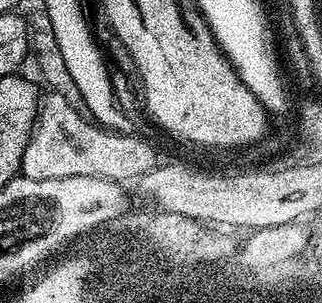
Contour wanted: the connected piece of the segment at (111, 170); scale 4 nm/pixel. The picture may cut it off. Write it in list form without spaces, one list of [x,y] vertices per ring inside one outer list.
[[[49,92],[40,99],[37,121],[33,127],[33,134],[29,138],[27,148],[23,152],[20,173],[31,180],[44,178],[62,178],[63,176],[99,176],[110,178],[113,182],[122,184],[136,180],[148,170],[154,170],[159,164],[157,150],[149,142],[136,138],[136,133],[116,133],[104,129],[97,122],[90,120],[78,107],[72,106],[63,96]]]

